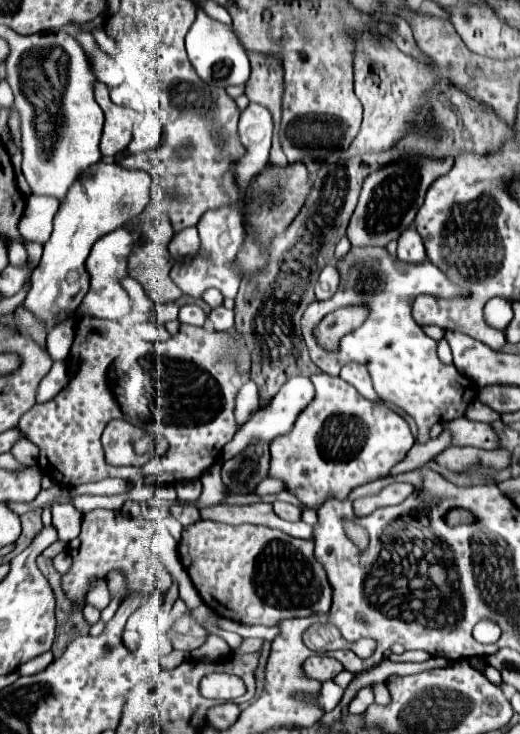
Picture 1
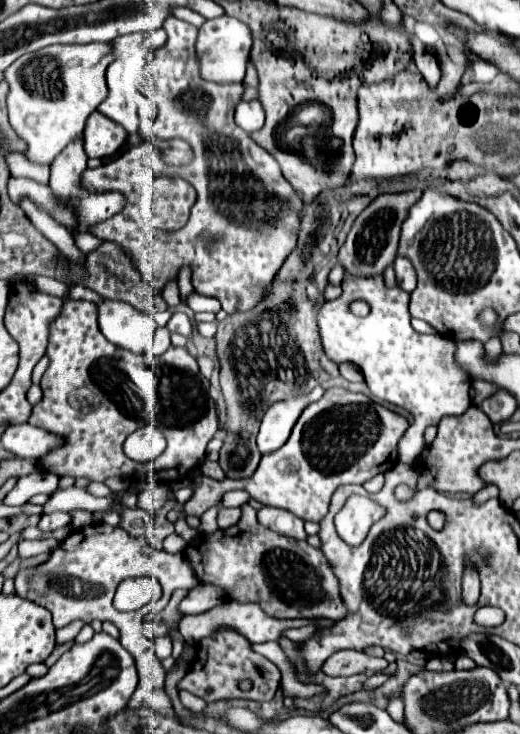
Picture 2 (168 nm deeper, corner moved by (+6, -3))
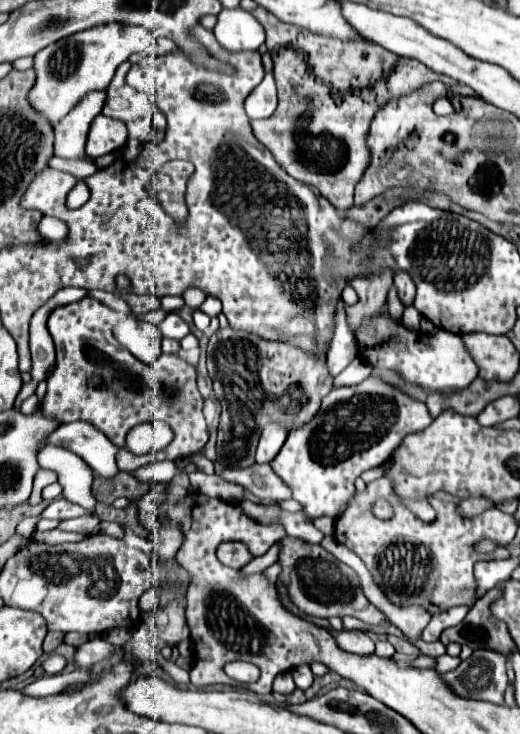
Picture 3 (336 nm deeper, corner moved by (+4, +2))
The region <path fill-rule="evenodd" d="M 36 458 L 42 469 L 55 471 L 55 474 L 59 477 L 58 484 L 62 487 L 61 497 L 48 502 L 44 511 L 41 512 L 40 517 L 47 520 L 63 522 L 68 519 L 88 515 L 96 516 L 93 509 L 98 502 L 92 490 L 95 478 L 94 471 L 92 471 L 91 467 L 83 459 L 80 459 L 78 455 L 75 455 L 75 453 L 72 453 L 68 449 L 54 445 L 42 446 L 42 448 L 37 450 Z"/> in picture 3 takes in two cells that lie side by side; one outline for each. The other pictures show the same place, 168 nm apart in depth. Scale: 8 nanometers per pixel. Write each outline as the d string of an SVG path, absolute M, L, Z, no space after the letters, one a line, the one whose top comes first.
M44 445L36 454L42 469L55 471L62 487L61 497L88 510L93 510L98 503L92 486L94 471L78 455L63 447Z
M60 497L48 502L44 511L41 512L40 517L47 520L57 520L63 522L68 519L88 515L96 516L96 513L94 510L85 509L84 507L80 507L80 505L70 503L70 501L66 501L65 498Z

